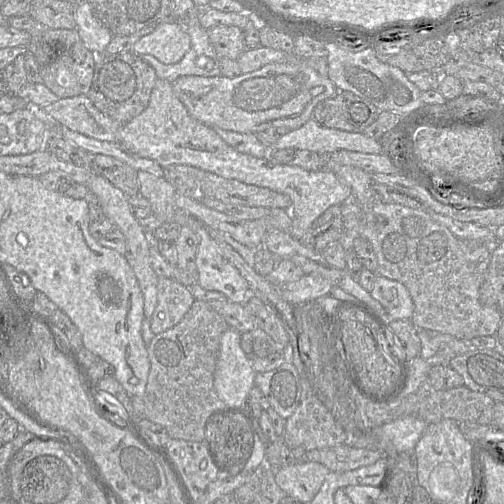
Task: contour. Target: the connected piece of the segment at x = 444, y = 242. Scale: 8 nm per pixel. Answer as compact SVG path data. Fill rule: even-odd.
M378 202L370 213L363 213L361 206L361 236L373 247L377 258L376 276L380 275L402 283L410 293L414 304L411 322L416 328L425 328L458 339L470 341L480 336L495 336L502 311L483 306L479 301L479 289L490 263L492 245L482 241L462 240L448 228L435 222L421 209L413 209L397 203Z

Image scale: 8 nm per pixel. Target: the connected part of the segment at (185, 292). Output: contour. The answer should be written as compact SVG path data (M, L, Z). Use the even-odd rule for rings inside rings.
M159 277L157 283L157 304L151 316L150 327L157 335L164 332L185 316L195 301L189 287L172 278Z

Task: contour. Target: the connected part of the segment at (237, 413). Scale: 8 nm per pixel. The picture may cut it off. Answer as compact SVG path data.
M226 409L208 418L205 442L218 468L237 475L252 453L254 429L241 410Z

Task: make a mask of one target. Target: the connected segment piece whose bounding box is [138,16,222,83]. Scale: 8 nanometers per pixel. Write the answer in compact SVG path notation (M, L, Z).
M198 16L188 19L185 26L191 38L191 46L185 56L176 64L164 64L151 55L138 55L150 63L155 69L158 78L174 83L179 77L195 76L221 76L221 58L215 52L208 30L204 29Z

